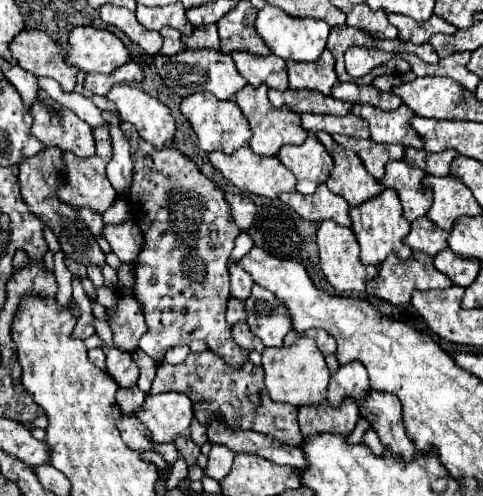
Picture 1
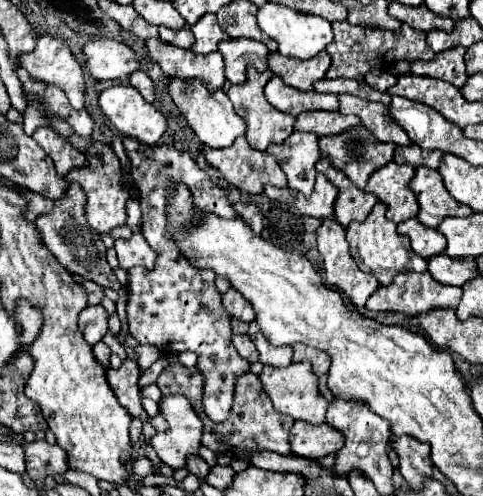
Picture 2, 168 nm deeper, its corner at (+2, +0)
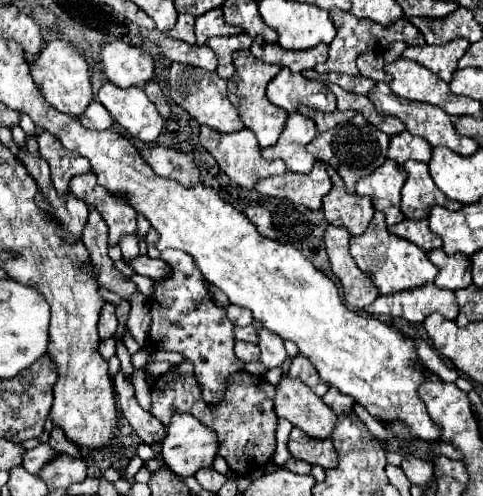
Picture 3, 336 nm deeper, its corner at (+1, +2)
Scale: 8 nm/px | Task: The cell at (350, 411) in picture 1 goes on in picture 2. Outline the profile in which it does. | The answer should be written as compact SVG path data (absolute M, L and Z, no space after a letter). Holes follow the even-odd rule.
M295 422L289 434L291 452L303 458L323 458L335 454L343 446L343 434L331 426L307 426L307 422Z

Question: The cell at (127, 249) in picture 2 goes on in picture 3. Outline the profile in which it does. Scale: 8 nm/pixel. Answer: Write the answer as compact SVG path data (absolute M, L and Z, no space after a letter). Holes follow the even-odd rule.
M138 256L136 260L128 262L136 274L148 276L148 278L162 278L168 274L168 266L164 260L154 260L150 256Z

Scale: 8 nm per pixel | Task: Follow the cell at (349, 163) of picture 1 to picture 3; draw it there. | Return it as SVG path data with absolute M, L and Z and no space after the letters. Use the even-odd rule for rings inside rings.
M326 166L326 170L332 178L332 190L322 198L322 210L328 224L344 226L352 236L364 234L374 214L372 200L366 196L348 194L344 182L340 180L340 174L332 166Z

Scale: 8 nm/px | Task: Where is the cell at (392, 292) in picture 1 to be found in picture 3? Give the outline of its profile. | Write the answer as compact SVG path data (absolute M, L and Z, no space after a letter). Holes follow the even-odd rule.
M424 284L424 288L408 288L392 296L378 296L370 308L372 314L400 316L410 322L422 322L428 314L440 312L444 318L454 320L458 316L458 304L452 290Z

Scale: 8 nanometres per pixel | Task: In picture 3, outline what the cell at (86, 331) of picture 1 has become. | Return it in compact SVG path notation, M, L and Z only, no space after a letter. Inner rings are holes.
M104 304L102 312L100 312L100 320L98 320L98 332L100 332L100 338L106 340L110 338L118 328L118 320L116 320L116 308L114 304Z

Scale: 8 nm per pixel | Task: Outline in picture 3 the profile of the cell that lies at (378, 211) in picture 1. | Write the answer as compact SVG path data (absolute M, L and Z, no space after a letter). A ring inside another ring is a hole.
M374 212L374 218L368 230L362 236L350 238L350 254L354 262L358 264L358 268L372 278L380 294L394 294L394 292L408 290L414 286L422 286L426 282L432 282L434 276L438 274L438 268L430 264L428 254L422 248L388 232L382 212Z

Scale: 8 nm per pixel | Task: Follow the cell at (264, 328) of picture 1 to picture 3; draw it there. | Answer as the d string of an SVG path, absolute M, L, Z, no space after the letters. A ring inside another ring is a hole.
M254 324L256 326L256 330L258 330L258 338L260 338L260 342L258 342L258 346L260 346L260 352L262 352L262 364L266 366L266 368L276 368L276 366L280 366L282 362L284 362L284 358L286 358L286 350L284 350L284 342L282 342L282 338L278 338L276 334L272 334L272 332L268 332L264 326L260 326L260 324Z

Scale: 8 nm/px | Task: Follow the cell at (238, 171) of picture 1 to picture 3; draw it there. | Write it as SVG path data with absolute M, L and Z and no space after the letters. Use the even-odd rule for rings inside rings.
M202 126L200 130L200 142L202 146L216 158L220 170L230 178L234 180L238 186L246 188L246 190L252 190L254 184L262 178L268 178L268 176L282 176L286 174L286 164L282 160L274 160L274 162L268 162L262 158L260 154L260 146L258 146L258 140L254 136L252 130L244 128L240 132L232 132L232 134L220 134L220 132L214 132L206 126Z

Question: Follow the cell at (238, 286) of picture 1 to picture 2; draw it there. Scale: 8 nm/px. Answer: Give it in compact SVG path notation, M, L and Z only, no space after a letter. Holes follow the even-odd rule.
M227 290L227 294L223 294L223 308L229 312L229 316L251 324L255 320L255 314L251 314L251 306L247 306L247 302L243 302L241 294L235 294L235 290Z

